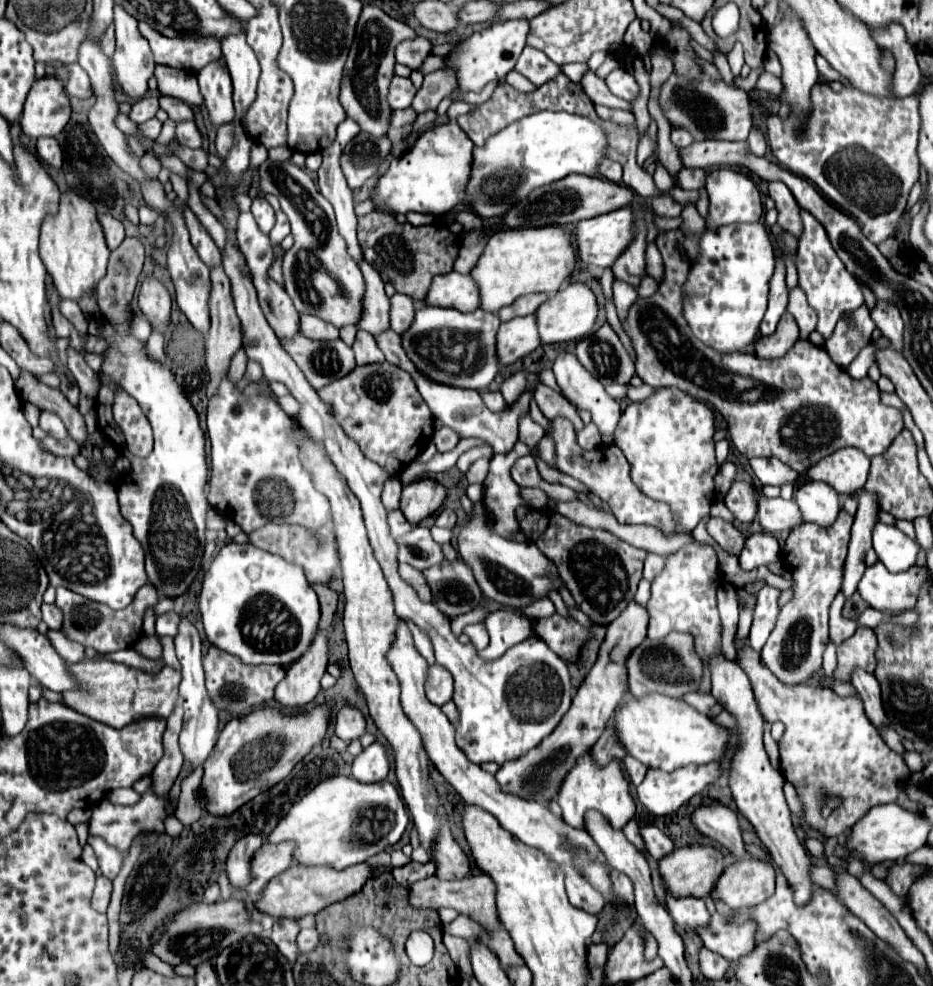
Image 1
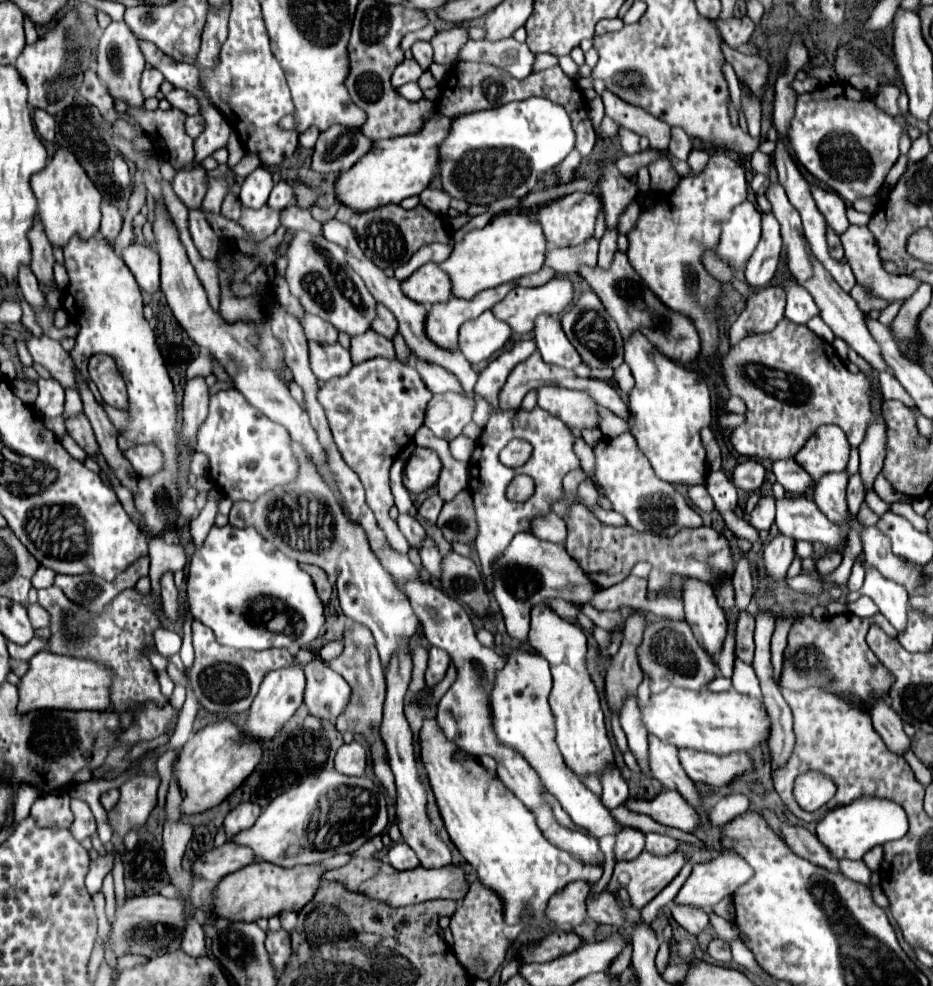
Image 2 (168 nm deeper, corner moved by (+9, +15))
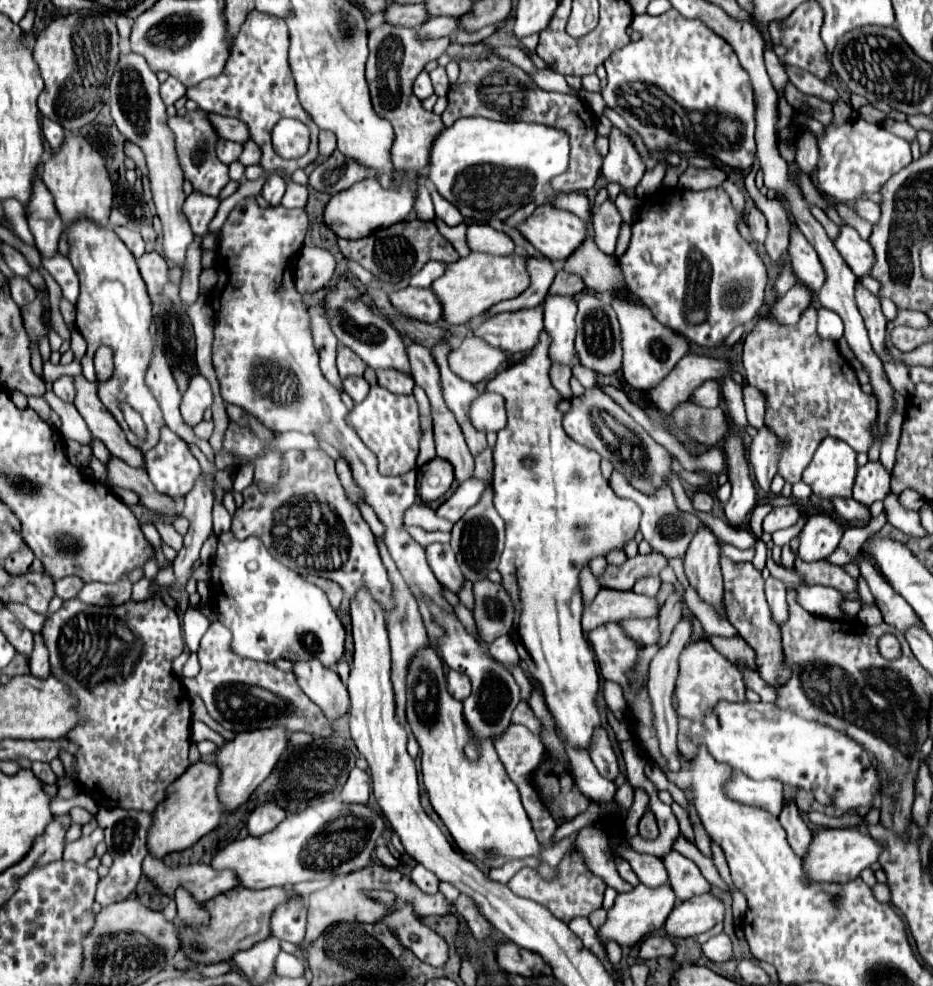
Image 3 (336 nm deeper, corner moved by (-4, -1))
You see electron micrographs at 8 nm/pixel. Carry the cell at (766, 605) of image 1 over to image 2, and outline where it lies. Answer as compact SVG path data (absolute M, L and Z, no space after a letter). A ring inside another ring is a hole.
M778 534L764 546L764 572L768 580L782 582L786 578L786 572L794 560L794 542L794 538Z

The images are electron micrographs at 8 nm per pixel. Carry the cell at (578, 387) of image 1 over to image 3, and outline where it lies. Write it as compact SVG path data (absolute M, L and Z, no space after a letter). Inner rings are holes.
M547 296L543 304L543 316L545 316L545 330L549 332L553 344L551 344L551 358L553 362L561 362L567 366L577 366L575 360L575 314L577 314L577 302L573 296Z

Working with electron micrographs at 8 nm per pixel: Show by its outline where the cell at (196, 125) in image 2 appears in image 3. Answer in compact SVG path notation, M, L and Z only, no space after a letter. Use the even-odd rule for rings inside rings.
M219 140L217 142L217 158L223 164L237 162L239 156L241 156L241 150L243 150L243 146L237 144L237 142L229 142L229 140Z

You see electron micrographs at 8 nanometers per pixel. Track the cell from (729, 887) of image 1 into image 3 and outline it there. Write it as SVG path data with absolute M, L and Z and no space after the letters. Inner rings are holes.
M703 894L689 898L673 908L663 930L673 938L691 938L711 930L717 922L723 920L725 908L723 902L713 894Z

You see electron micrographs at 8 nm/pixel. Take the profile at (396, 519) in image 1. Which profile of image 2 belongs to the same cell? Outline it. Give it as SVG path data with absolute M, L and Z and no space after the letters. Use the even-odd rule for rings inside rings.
M398 514L396 524L398 524L400 532L406 536L406 540L410 542L410 546L418 548L420 540L424 538L424 528L420 526L420 522L414 516L410 516L410 514Z

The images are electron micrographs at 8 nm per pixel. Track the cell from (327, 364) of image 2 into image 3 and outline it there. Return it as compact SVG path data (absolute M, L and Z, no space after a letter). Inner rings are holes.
M347 378L347 380L343 380L343 388L355 402L365 400L365 396L369 394L365 378Z

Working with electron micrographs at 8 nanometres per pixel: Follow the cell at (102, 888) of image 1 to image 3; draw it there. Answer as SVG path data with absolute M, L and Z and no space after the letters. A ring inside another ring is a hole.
M99 808L97 824L105 830L105 842L109 854L113 856L113 864L109 874L99 880L95 902L101 906L109 906L113 902L125 900L137 886L141 878L141 862L149 854L147 852L147 832L151 826L151 814L135 812L135 810L121 810L121 808Z

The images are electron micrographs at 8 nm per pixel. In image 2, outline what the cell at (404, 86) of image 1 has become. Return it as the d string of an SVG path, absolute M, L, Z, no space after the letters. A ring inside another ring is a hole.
M402 60L392 74L392 86L398 88L406 82L416 82L420 74L422 74L422 68L416 64L416 60Z

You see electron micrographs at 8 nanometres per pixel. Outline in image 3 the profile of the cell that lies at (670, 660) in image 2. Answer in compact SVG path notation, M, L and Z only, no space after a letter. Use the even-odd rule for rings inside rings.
M699 640L695 644L687 644L679 658L679 678L677 678L677 700L679 700L679 716L685 716L693 722L701 720L709 708L715 708L719 700L729 702L745 702L745 680L741 670L731 664L725 656L721 656L707 640Z

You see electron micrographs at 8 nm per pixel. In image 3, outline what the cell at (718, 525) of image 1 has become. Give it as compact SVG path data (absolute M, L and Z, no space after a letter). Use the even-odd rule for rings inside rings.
M697 490L691 498L691 504L697 512L711 512L713 510L713 498L705 490Z

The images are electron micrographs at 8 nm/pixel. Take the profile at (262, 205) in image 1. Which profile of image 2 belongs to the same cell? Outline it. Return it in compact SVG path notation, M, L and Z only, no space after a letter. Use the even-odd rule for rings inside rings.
M256 168L242 184L240 190L240 202L244 208L262 208L268 202L272 190L272 174L266 172L264 168Z

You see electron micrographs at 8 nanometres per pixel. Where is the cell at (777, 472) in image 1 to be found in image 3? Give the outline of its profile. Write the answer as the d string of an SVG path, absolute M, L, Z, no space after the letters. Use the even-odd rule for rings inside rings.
M833 498L831 500L837 508L837 512L845 518L845 520L871 520L871 510L865 504L859 504L853 498Z

